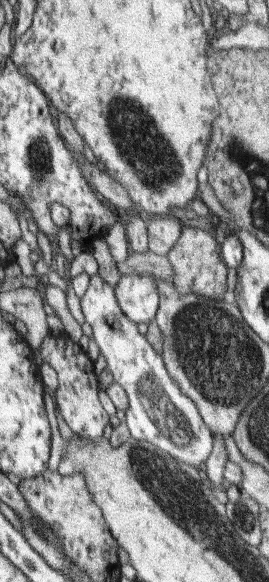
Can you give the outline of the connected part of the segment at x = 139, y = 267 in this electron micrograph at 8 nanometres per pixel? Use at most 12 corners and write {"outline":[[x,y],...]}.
{"outline":[[133,253],[117,263],[120,276],[148,273],[171,282],[175,272],[166,255]]}

